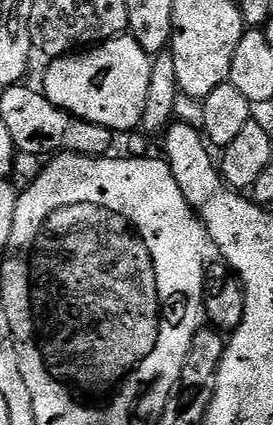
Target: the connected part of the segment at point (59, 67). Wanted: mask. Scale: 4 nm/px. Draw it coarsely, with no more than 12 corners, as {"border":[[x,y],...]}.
{"border":[[135,38],[54,59],[57,108],[131,132],[152,59]]}

